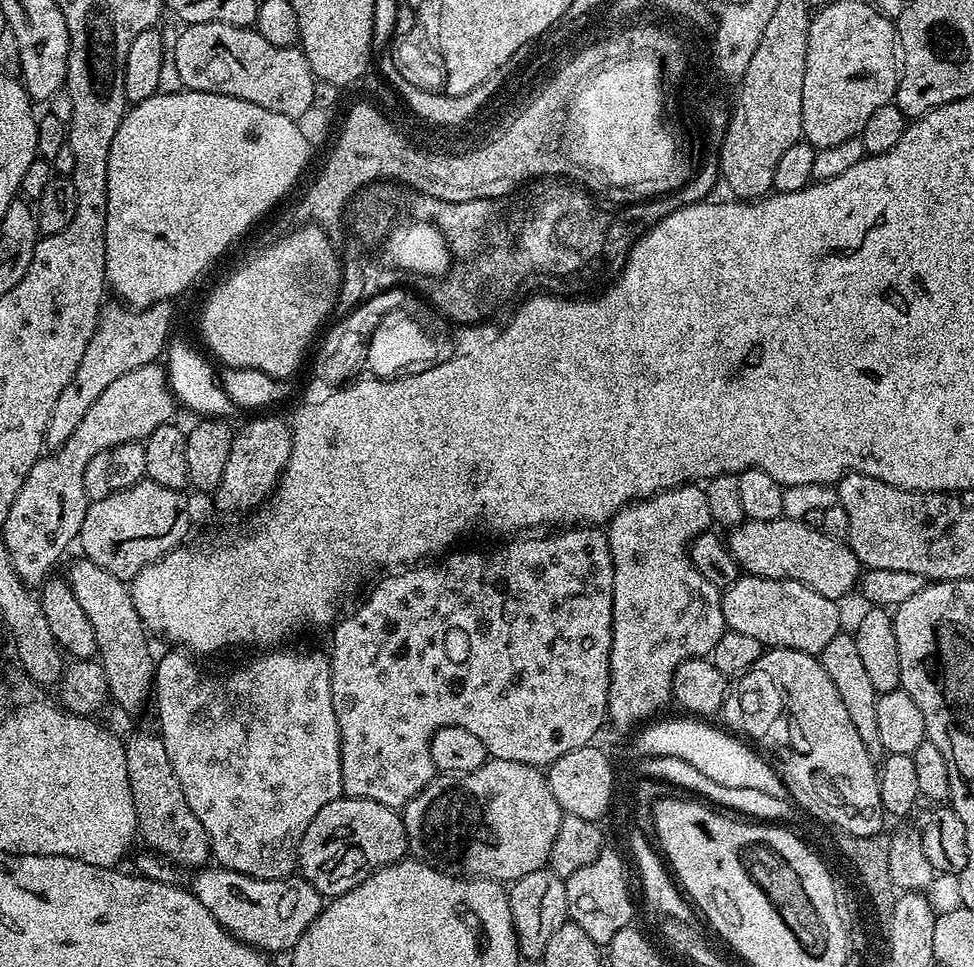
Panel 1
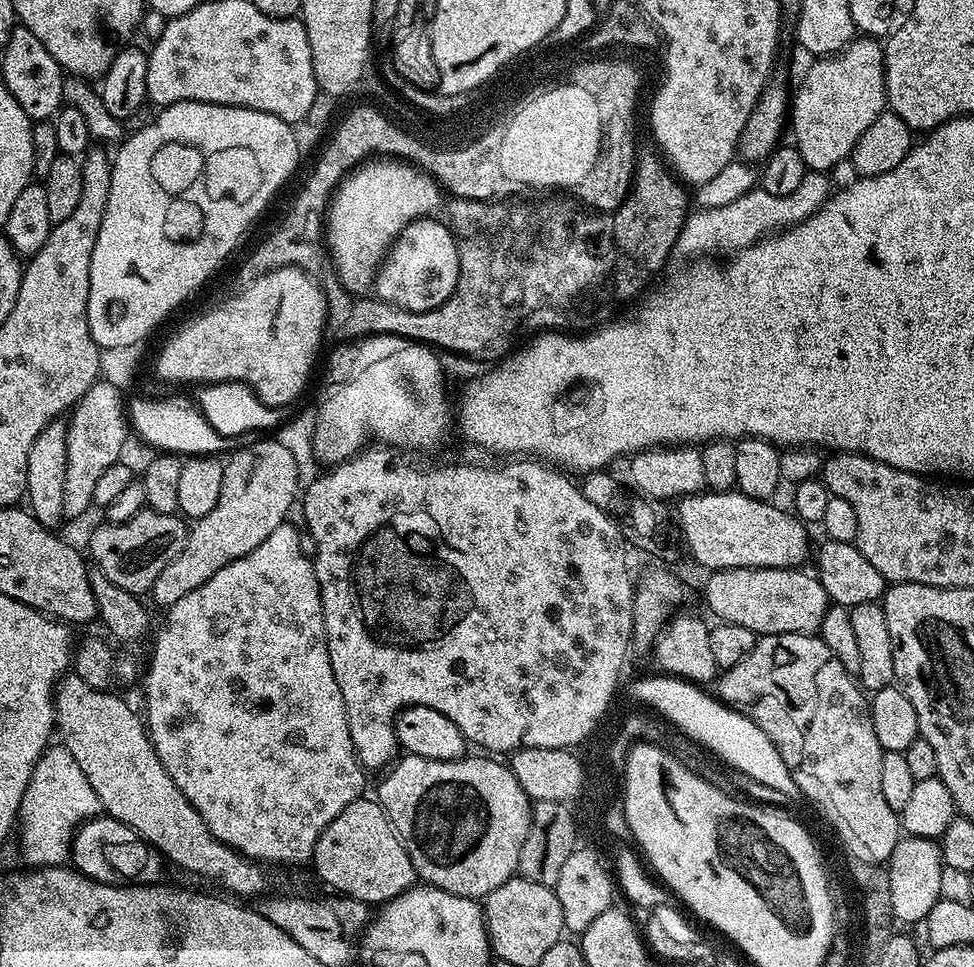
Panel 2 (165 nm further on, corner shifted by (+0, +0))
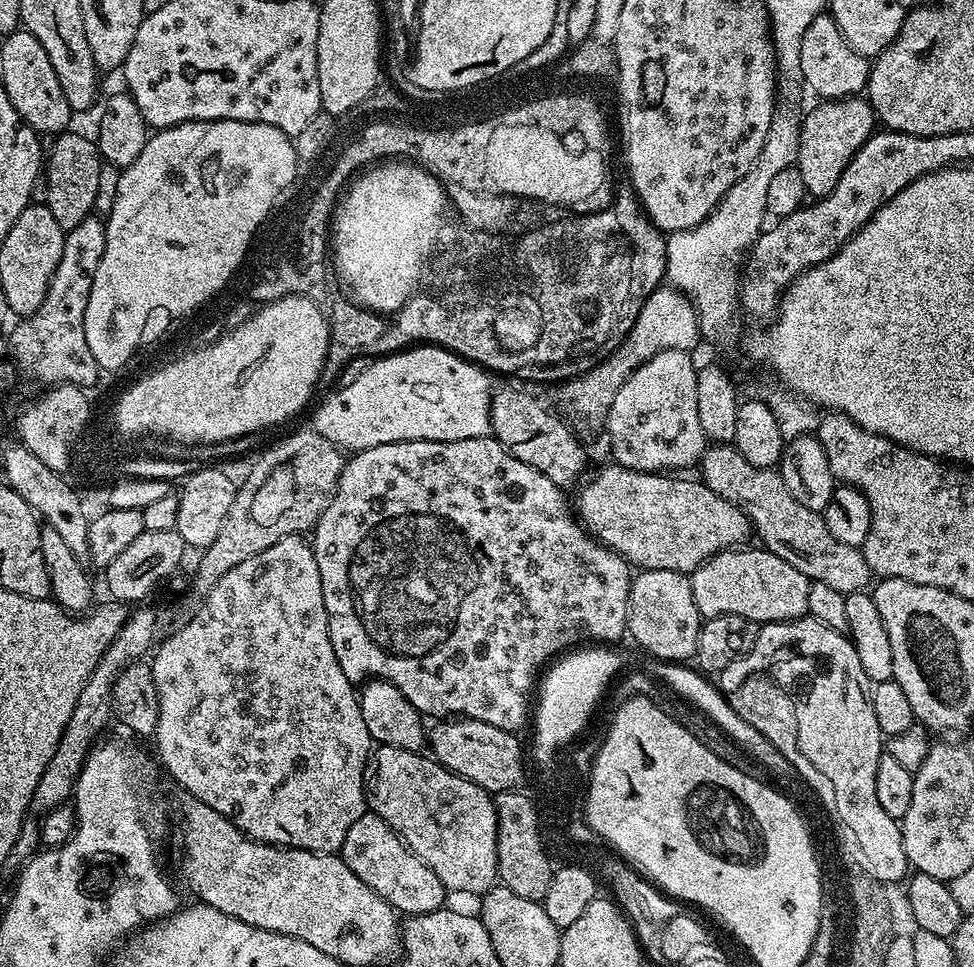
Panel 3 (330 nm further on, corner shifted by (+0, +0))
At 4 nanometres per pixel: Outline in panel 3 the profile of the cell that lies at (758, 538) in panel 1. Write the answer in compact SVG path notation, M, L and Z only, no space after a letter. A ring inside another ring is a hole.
M608 462L605 468L600 468L592 477L589 475L587 479L579 485L580 493L577 494L576 500L574 496L574 511L581 524L588 529L588 532L597 539L603 541L608 548L613 548L623 560L628 561L629 565L635 566L640 570L674 570L691 574L696 571L699 564L706 563L717 552L723 552L730 548L743 545L747 536L750 536L750 525L748 516L738 506L734 506L730 502L726 502L720 496L714 494L714 490L710 490L699 479L696 480L676 480L675 475L661 474L658 472L639 472L638 470L630 470L615 462Z

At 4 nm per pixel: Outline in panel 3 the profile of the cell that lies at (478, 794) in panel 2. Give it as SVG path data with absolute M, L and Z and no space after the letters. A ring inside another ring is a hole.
M385 744L373 747L368 767L364 770L364 786L370 811L391 826L405 846L418 858L422 858L422 862L426 862L434 874L438 874L438 882L442 882L449 893L483 894L497 883L498 818L493 793L443 768L431 755Z

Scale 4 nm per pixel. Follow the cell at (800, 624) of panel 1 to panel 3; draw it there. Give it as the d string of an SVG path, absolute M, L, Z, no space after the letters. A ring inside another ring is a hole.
M737 546L717 552L691 573L692 593L701 617L721 616L729 612L750 618L757 624L780 624L783 620L799 620L808 616L812 581L802 570L794 570L790 562L782 562L778 554L763 546Z

